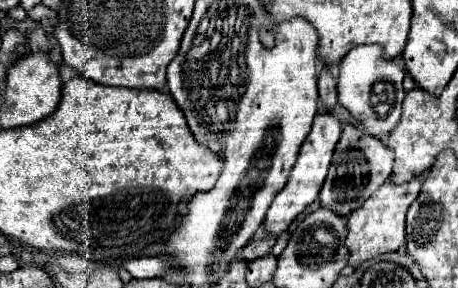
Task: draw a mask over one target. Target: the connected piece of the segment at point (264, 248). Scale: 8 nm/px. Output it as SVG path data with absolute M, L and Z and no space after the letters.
M263 237L263 241L251 241L247 247L243 247L239 255L245 259L245 263L251 263L253 259L259 259L261 255L269 255L273 245L275 245L275 239Z

